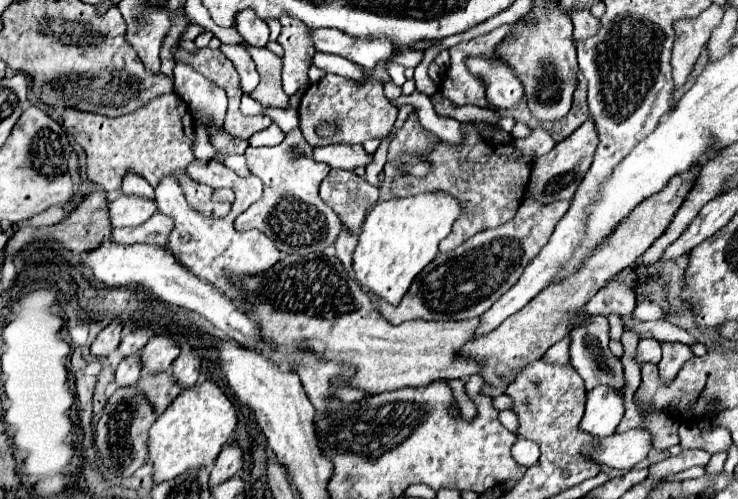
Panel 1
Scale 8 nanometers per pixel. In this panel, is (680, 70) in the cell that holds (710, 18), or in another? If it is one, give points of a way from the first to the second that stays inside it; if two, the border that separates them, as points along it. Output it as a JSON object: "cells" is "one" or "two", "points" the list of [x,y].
{"cells":"one","points":[[691,44]]}

